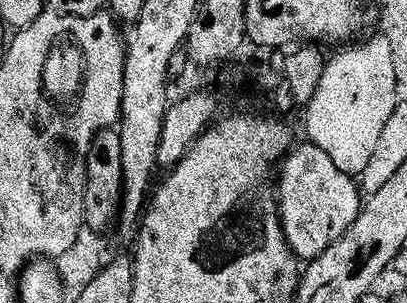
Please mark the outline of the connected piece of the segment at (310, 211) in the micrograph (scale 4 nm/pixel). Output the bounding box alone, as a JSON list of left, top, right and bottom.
[275,142,363,261]

